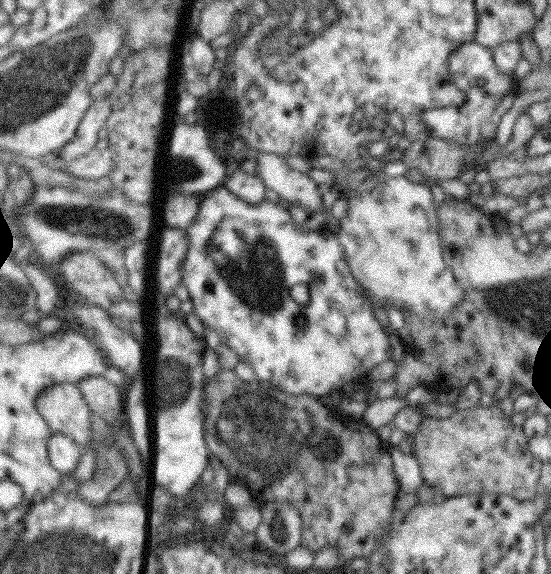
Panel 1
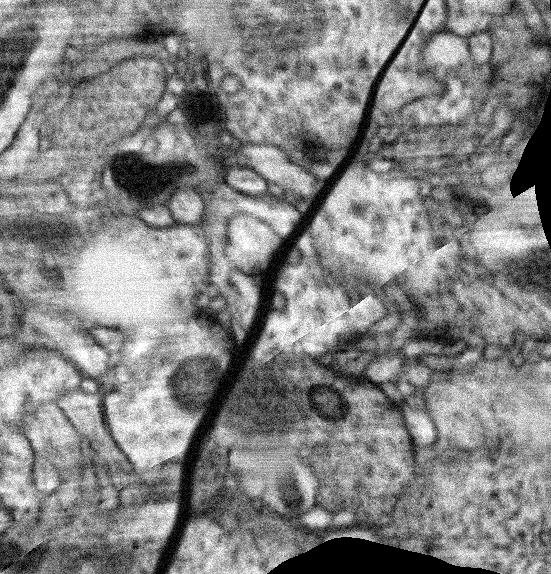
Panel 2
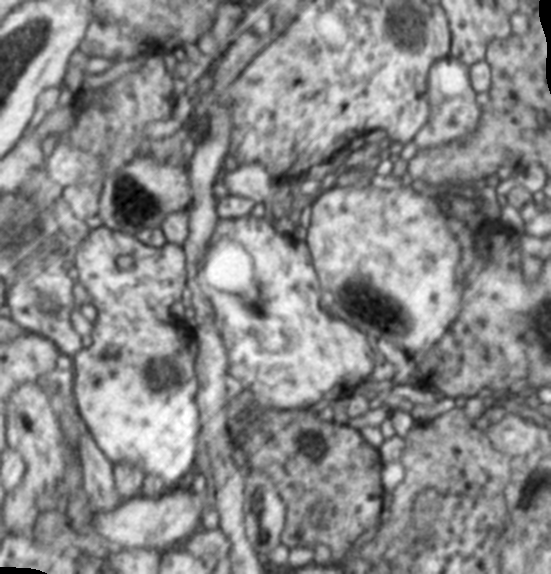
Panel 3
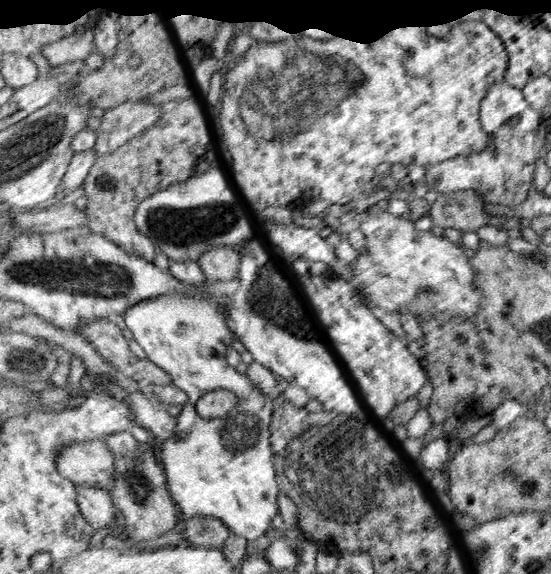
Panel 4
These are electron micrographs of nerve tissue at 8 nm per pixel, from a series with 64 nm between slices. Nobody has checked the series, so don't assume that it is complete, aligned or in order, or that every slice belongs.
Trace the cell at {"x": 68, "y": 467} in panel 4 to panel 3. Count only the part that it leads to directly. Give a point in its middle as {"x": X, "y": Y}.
{"x": 33, "y": 428}

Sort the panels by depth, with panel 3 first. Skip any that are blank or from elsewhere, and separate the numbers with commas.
3, 2, 1, 4

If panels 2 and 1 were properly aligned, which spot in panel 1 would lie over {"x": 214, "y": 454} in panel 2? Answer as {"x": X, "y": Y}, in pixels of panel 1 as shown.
{"x": 212, "y": 486}

